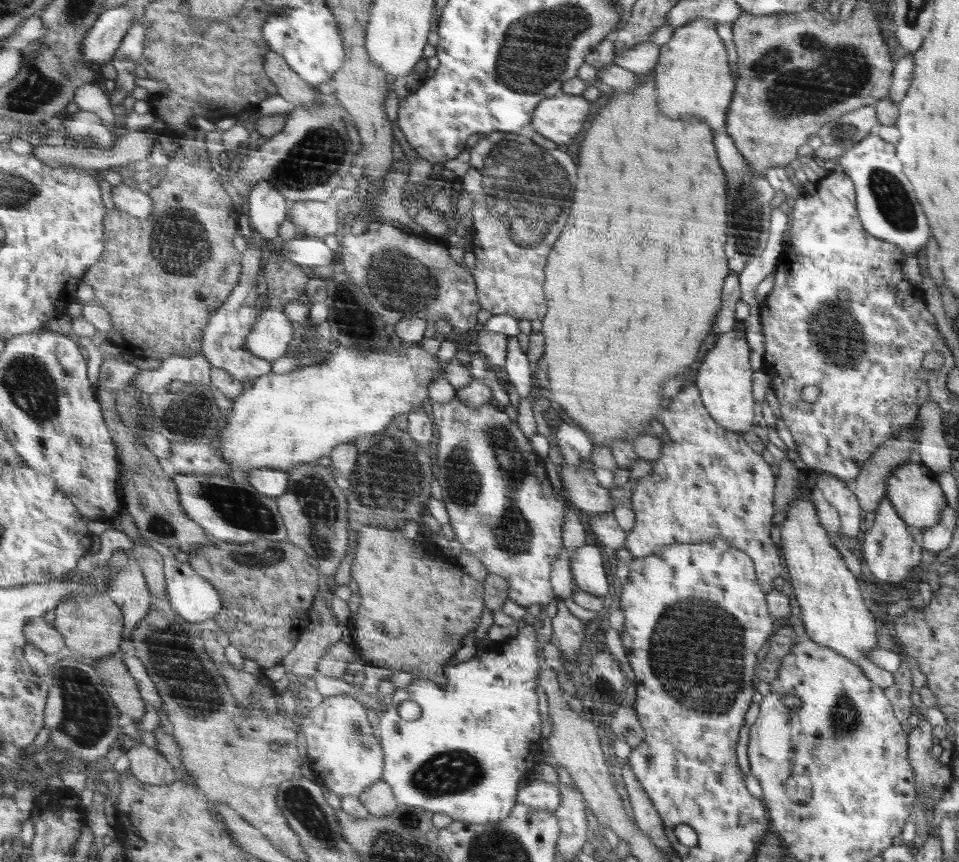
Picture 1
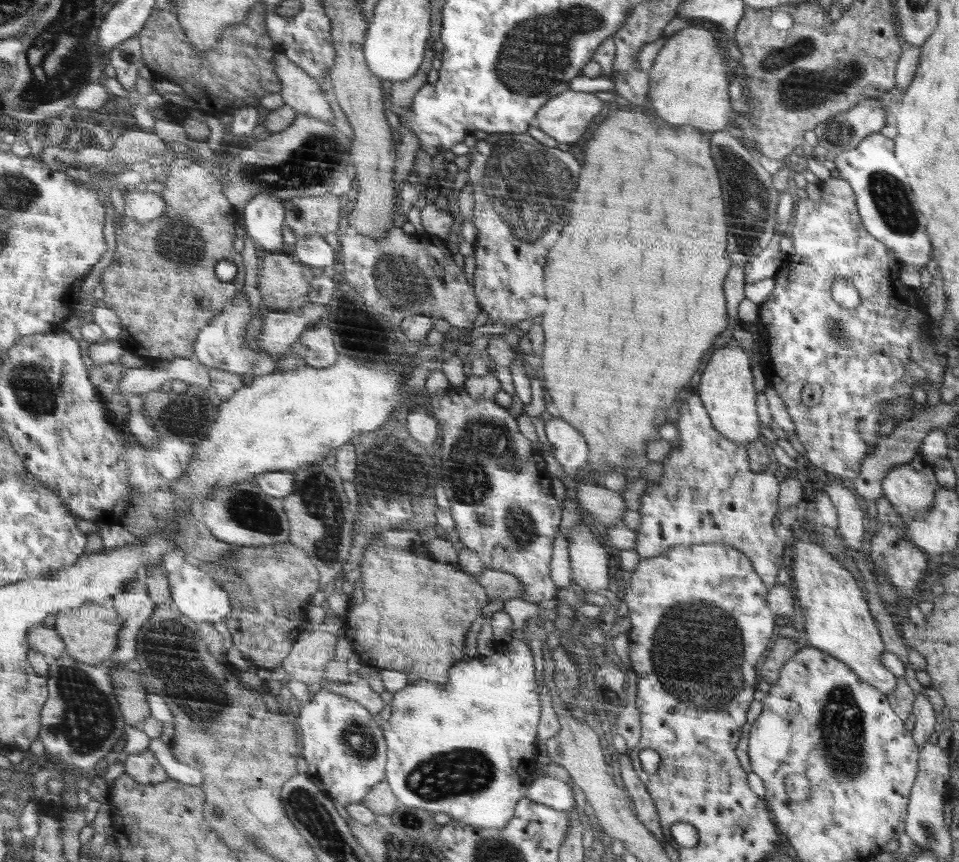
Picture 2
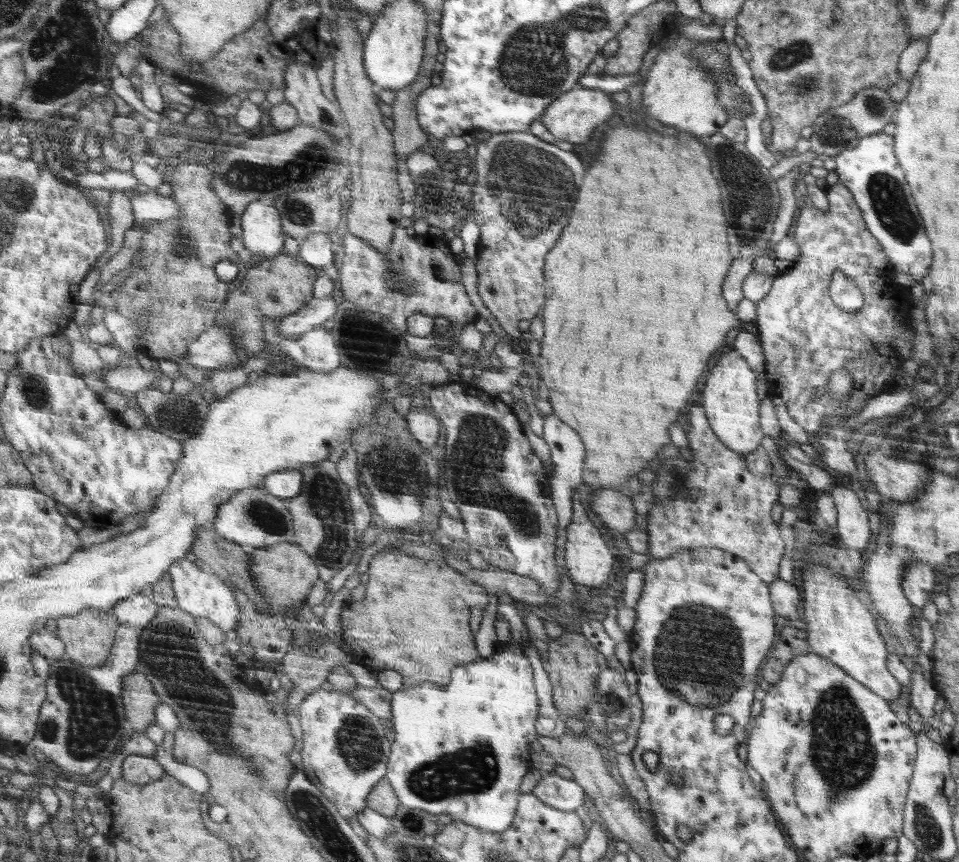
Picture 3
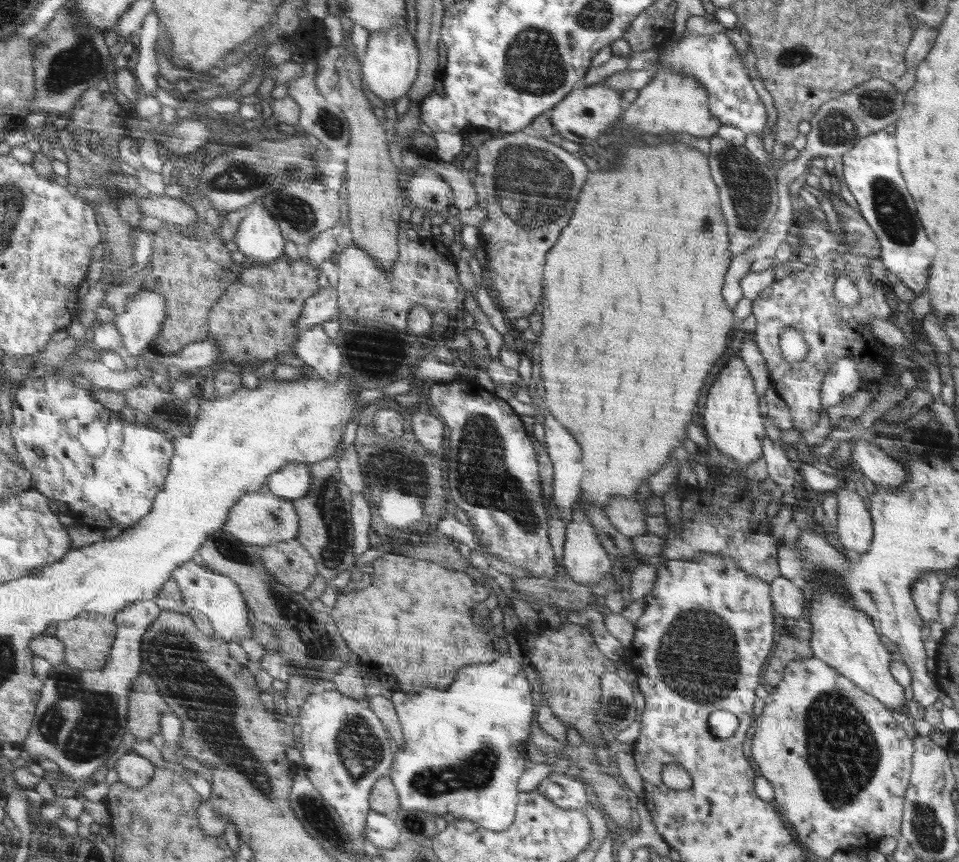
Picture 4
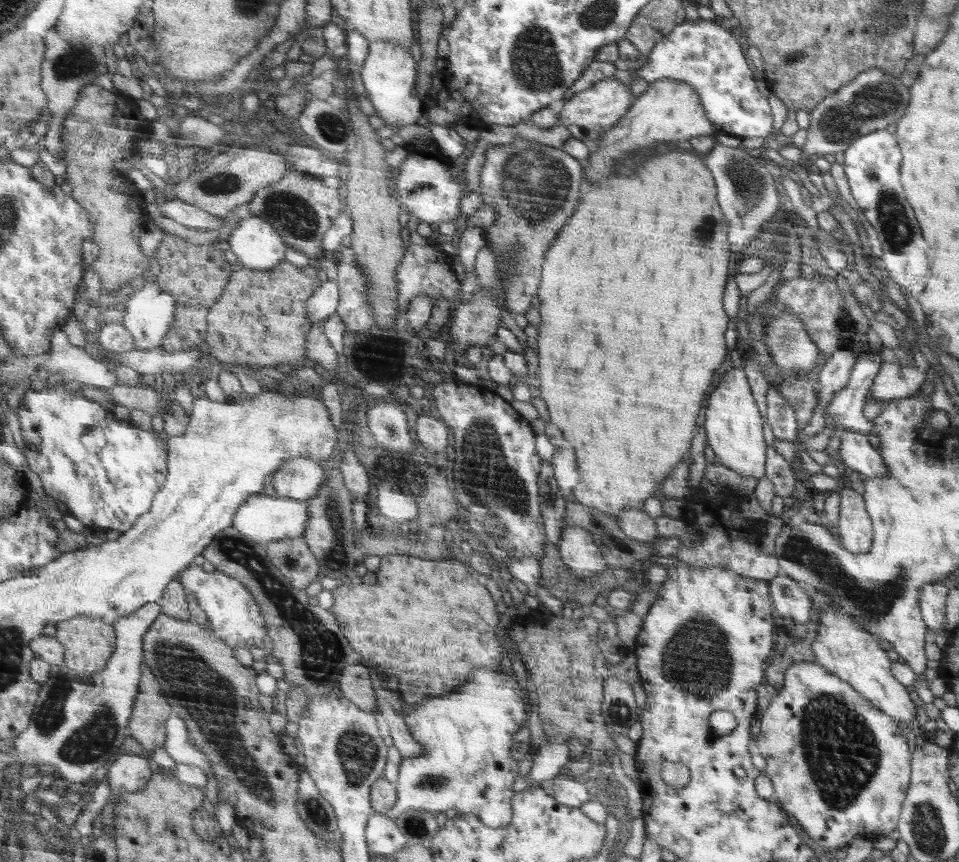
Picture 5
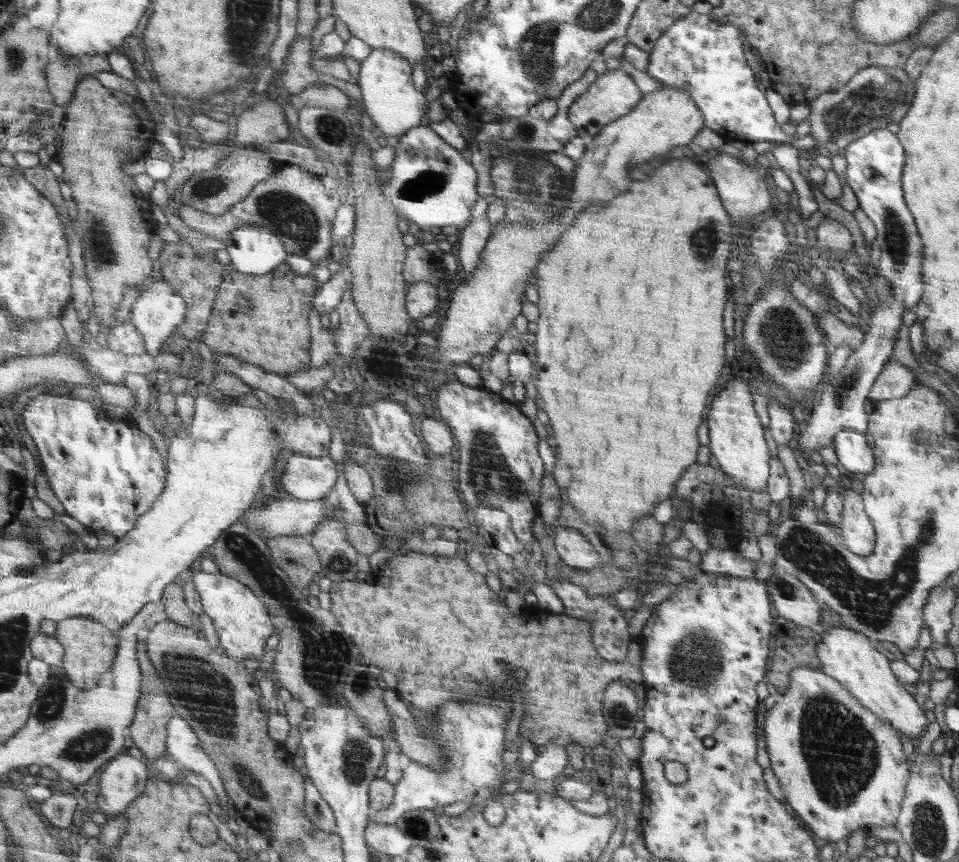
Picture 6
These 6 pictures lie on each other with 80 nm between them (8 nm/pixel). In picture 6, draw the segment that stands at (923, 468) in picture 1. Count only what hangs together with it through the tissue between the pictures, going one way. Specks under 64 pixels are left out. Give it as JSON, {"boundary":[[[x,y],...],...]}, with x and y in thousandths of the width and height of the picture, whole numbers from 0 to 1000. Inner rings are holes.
{"boundary":[[[887,497],[876,500],[870,508],[870,521],[875,537],[882,543],[884,551],[905,551],[913,541],[911,521],[905,519],[902,502]]]}

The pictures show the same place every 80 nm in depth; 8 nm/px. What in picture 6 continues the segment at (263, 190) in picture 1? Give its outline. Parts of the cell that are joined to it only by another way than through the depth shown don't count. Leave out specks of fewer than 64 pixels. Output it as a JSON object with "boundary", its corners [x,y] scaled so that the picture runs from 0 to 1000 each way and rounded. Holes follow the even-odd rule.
{"boundary":[[[258,260],[246,265],[237,275],[236,290],[240,296],[239,314],[248,314],[255,319],[274,319],[286,313],[292,306],[297,305],[299,292],[296,290],[294,280],[282,266]]]}

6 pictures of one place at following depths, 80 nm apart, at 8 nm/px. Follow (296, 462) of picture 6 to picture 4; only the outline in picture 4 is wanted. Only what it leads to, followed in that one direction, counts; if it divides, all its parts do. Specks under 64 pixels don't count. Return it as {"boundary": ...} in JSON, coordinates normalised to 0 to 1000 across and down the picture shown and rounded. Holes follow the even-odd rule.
{"boundary":[[[303,537],[284,551],[276,567],[293,578],[315,579],[321,573],[323,557],[323,538]]]}

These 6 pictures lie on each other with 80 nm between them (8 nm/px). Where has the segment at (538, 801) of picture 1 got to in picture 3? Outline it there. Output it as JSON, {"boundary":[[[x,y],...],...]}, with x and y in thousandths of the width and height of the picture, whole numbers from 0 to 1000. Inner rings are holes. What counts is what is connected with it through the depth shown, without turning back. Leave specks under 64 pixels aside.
{"boundary":[[[579,896],[568,897],[554,916],[563,928],[585,941],[599,941],[609,933],[609,914],[602,906],[588,904]]]}

